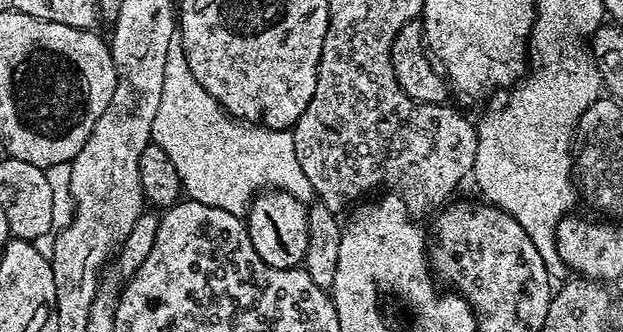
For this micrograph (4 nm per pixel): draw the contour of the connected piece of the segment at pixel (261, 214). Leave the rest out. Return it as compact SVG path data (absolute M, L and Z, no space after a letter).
M264 190L251 201L245 217L247 233L253 242L253 250L257 250L257 254L261 254L269 266L297 268L302 265L305 250L309 246L307 210L308 205L304 201L282 190Z

